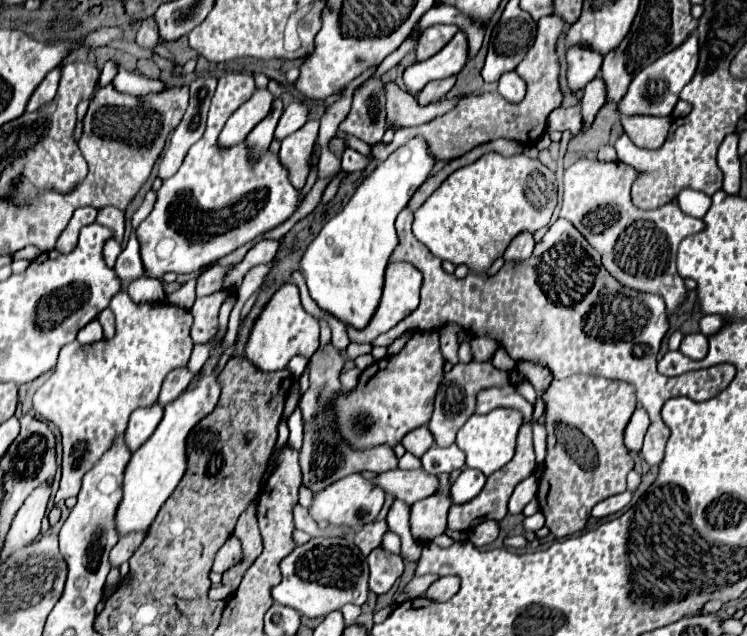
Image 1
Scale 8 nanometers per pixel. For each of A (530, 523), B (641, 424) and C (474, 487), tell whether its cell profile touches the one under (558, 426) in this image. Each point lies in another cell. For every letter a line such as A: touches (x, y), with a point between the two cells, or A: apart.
A: touches (544, 517)
B: touches (624, 430)
C: apart

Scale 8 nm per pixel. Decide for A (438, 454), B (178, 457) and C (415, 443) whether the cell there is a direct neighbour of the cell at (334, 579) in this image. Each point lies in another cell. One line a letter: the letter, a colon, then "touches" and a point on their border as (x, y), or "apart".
A: apart
B: apart
C: apart

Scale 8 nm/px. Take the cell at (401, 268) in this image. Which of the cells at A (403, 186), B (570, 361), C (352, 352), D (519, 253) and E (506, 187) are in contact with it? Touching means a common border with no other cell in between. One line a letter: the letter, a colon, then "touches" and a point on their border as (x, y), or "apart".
A: touches (376, 306)
B: touches (419, 296)
C: touches (361, 343)
D: apart
E: apart

